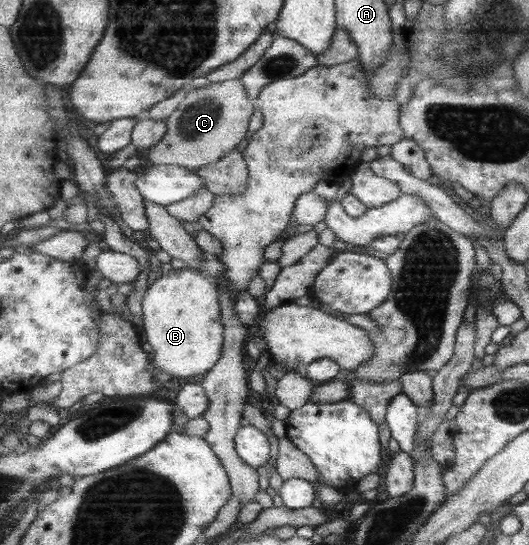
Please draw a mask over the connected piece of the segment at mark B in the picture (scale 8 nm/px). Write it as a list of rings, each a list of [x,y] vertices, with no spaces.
[[[192,268],[172,270],[169,275],[156,276],[150,282],[143,300],[145,312],[145,344],[155,353],[154,366],[161,369],[163,379],[203,378],[223,359],[225,352],[225,323],[222,314],[222,297],[219,285],[206,275]]]

